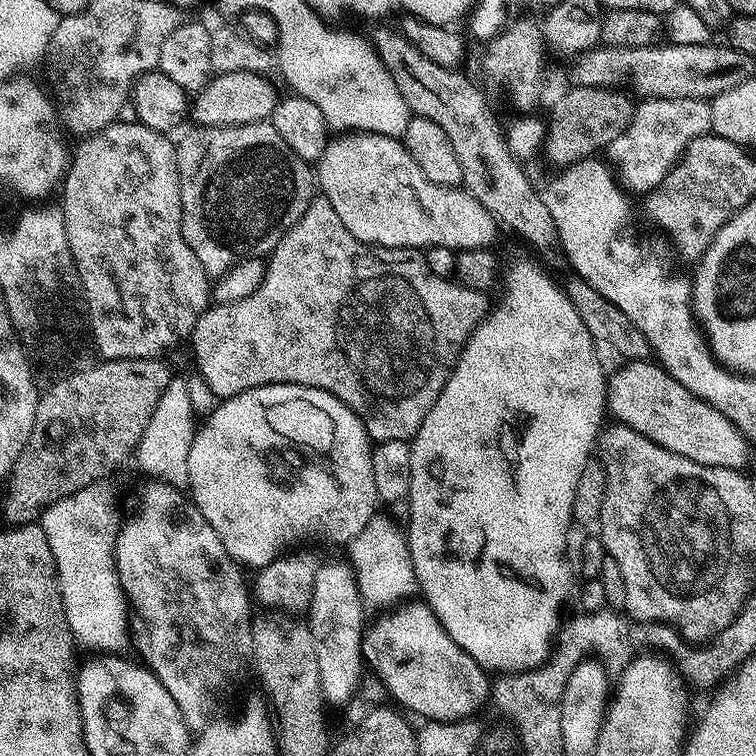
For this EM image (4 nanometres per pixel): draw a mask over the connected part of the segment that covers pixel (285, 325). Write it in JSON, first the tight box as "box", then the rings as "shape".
{"box":[190,194,490,442],"shape":[[[323,194],[313,195],[310,206],[302,218],[298,218],[295,226],[278,241],[266,260],[264,278],[261,284],[249,297],[242,298],[233,304],[216,304],[209,307],[198,318],[190,337],[192,356],[196,359],[196,372],[212,391],[213,397],[227,398],[237,396],[251,388],[266,386],[267,384],[297,384],[305,390],[328,392],[338,398],[350,411],[358,417],[368,431],[369,441],[383,442],[388,440],[411,441],[418,426],[422,426],[422,418],[430,414],[430,406],[438,402],[438,394],[446,386],[452,368],[460,356],[474,329],[487,317],[490,311],[487,295],[478,289],[464,288],[452,278],[438,278],[432,273],[430,266],[426,266],[424,252],[415,248],[381,248],[370,244],[363,244],[346,226],[342,226],[342,218],[338,218],[334,206]]]}

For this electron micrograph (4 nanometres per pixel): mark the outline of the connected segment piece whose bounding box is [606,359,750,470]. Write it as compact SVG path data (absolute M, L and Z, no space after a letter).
M629 360L619 365L621 368L616 373L607 377L608 381L608 402L607 411L612 412L617 421L650 438L658 446L670 450L674 454L682 454L682 458L690 458L699 464L706 466L718 466L719 468L743 469L743 464L748 460L750 443L741 434L739 428L726 418L714 406L710 406L702 398L690 394L686 386L682 386L669 372L664 371L657 363L647 360Z

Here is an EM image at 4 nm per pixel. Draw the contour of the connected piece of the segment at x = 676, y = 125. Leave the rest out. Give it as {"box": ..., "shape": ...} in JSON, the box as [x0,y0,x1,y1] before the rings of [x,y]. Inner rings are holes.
{"box":[610,98,712,194],"shape":[[[662,98],[661,100],[641,99],[639,103],[635,105],[630,126],[626,126],[626,130],[622,134],[618,134],[618,138],[614,138],[614,142],[610,145],[610,153],[612,152],[613,158],[616,159],[617,164],[620,166],[620,172],[618,168],[619,179],[626,185],[629,193],[635,194],[635,192],[641,192],[641,194],[647,194],[651,192],[653,188],[657,188],[657,186],[664,181],[666,174],[679,163],[684,152],[687,151],[694,140],[699,136],[707,136],[711,132],[712,105],[708,100],[695,100],[694,98]]]}

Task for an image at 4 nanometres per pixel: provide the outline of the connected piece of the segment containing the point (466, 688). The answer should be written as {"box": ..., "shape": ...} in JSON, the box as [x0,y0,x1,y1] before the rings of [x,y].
{"box":[362,602,490,722],"shape":[[[412,602],[385,611],[388,613],[381,620],[367,625],[362,643],[365,665],[376,671],[401,709],[409,708],[404,710],[425,716],[425,721],[451,722],[475,717],[479,713],[476,711],[490,700],[489,673],[446,634],[427,604],[408,603]]]}

